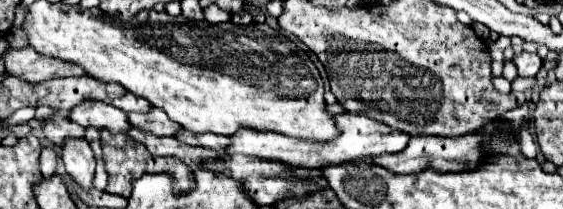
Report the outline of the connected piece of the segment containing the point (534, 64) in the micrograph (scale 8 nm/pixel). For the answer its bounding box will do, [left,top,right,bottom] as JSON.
[514,51,542,77]

